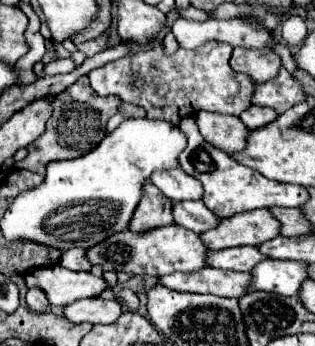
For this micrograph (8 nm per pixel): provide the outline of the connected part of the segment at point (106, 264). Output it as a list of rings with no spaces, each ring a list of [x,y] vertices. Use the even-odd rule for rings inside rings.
[[[176,224],[158,226],[148,232],[130,232],[128,228],[116,234],[110,234],[106,240],[86,250],[86,260],[94,266],[102,266],[104,272],[126,272],[132,276],[164,276],[172,272],[196,272],[196,268],[204,266],[206,248],[196,232],[180,228]]]

